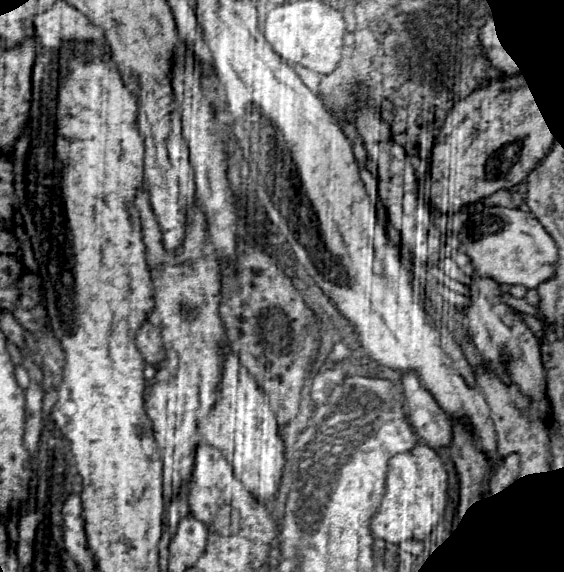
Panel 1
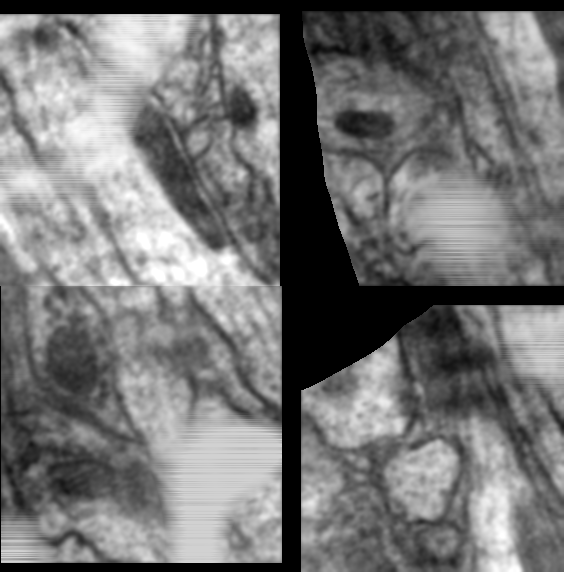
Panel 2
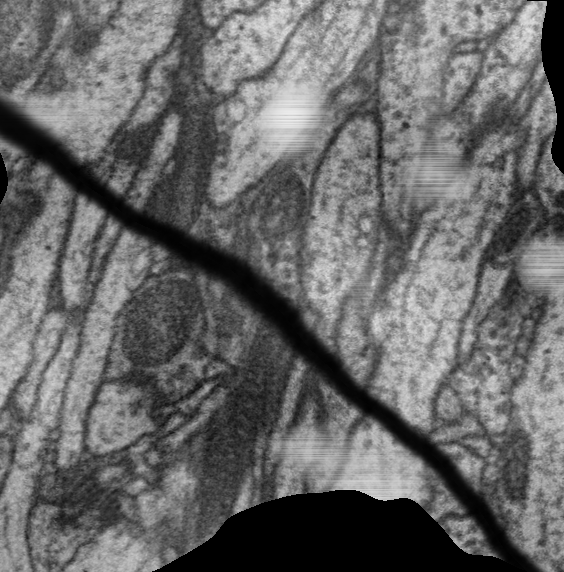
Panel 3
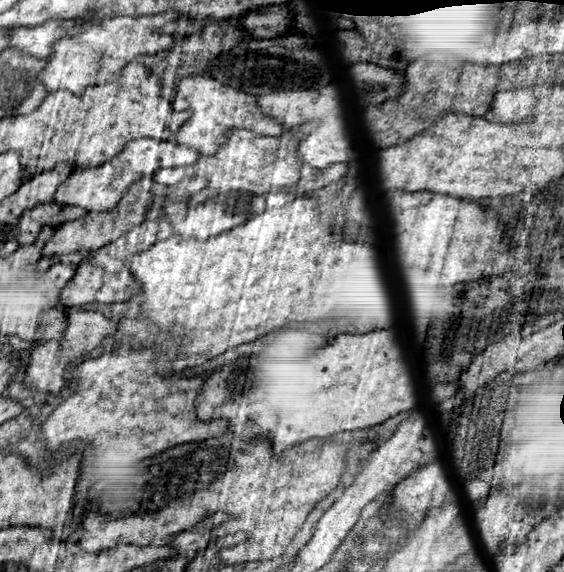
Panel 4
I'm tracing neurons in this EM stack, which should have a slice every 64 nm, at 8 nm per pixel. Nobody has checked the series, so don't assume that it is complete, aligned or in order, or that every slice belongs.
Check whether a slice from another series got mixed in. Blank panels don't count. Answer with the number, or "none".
4

